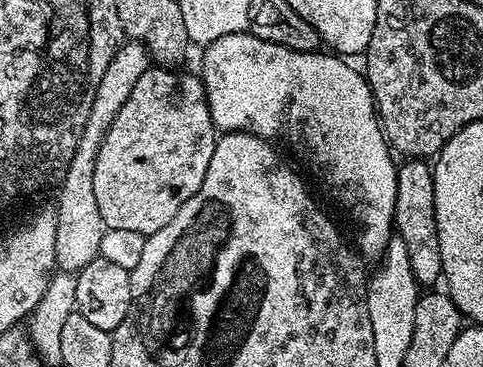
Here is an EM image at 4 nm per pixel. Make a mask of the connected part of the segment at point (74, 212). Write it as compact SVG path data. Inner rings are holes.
M126 41L121 44L115 57L111 57L107 70L99 81L99 89L95 89L95 101L91 101L91 113L87 113L87 125L83 127L75 157L71 157L65 180L59 184L56 192L55 257L56 266L62 272L82 271L92 259L100 256L100 241L103 240L107 228L99 213L99 204L95 201L95 161L103 145L103 137L107 137L107 129L111 129L111 121L115 121L119 109L123 109L123 101L131 97L135 81L139 81L139 77L143 77L143 73L147 73L150 66L149 50L144 43Z

